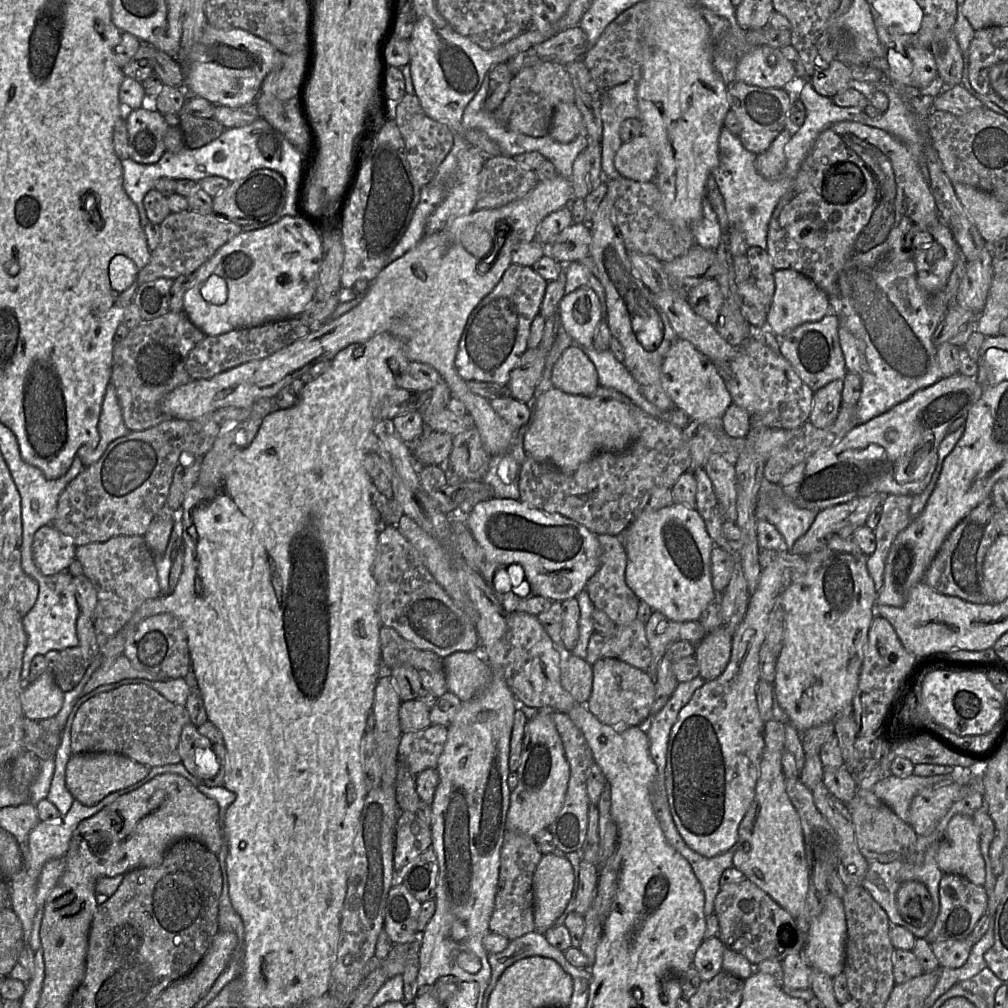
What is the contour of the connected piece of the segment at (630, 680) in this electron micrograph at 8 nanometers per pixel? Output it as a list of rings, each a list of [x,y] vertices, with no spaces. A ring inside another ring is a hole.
[[[613,658],[599,659],[592,665],[592,671],[593,687],[585,703],[587,709],[609,726],[646,726],[655,698],[655,683],[647,672]]]

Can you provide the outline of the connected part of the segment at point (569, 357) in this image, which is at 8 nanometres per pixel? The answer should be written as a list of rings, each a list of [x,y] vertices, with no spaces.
[[[576,344],[566,349],[555,362],[551,381],[553,388],[570,395],[591,396],[599,386],[594,364]]]

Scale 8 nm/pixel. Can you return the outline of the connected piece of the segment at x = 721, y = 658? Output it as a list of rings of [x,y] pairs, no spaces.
[[[722,626],[707,634],[696,646],[695,658],[705,681],[723,673],[731,657],[733,636]]]

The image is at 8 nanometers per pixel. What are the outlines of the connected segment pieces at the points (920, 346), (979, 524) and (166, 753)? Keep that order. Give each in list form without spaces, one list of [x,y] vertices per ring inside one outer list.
[[[913,260],[886,272],[845,267],[839,274],[838,287],[838,296],[828,300],[839,320],[846,370],[861,378],[861,395],[856,404],[860,425],[942,379],[932,337],[948,312],[948,304],[943,291],[929,292],[919,286]]]
[[[991,496],[973,508],[944,540],[921,582],[944,595],[958,597],[974,604],[989,603],[982,567],[988,549],[1000,535],[993,520],[994,509]]]
[[[127,684],[114,690],[100,693],[82,704],[71,726],[71,752],[118,753],[149,767],[158,767],[181,762],[178,744],[184,726],[191,722],[186,707],[175,704],[154,689],[143,684]]]

